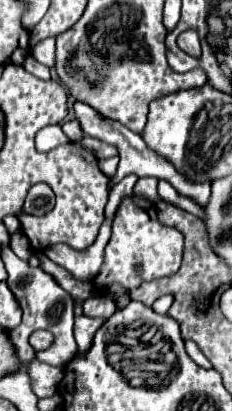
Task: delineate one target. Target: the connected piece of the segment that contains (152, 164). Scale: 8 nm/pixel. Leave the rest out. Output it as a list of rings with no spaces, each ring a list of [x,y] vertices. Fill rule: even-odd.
[[[79,101],[75,103],[75,115],[77,115],[77,121],[81,123],[81,129],[83,129],[85,135],[95,137],[95,139],[101,139],[101,141],[117,147],[117,151],[119,151],[119,155],[121,155],[121,167],[117,169],[117,173],[115,173],[115,177],[113,177],[113,183],[121,181],[121,179],[123,179],[125,175],[129,175],[129,173],[137,173],[139,177],[153,175],[153,177],[157,177],[157,179],[167,179],[167,181],[177,189],[177,193],[195,199],[199,205],[205,205],[205,201],[209,199],[209,189],[211,189],[209,185],[193,185],[191,181],[185,181],[185,177],[181,177],[181,173],[177,173],[177,169],[173,169],[173,165],[169,165],[169,161],[165,161],[161,155],[153,153],[153,151],[145,145],[145,141],[143,141],[137,133],[129,131],[125,125],[121,125],[121,123],[117,123],[117,121],[103,119],[93,107],[89,107],[89,105],[85,105],[85,103],[79,103]]]

